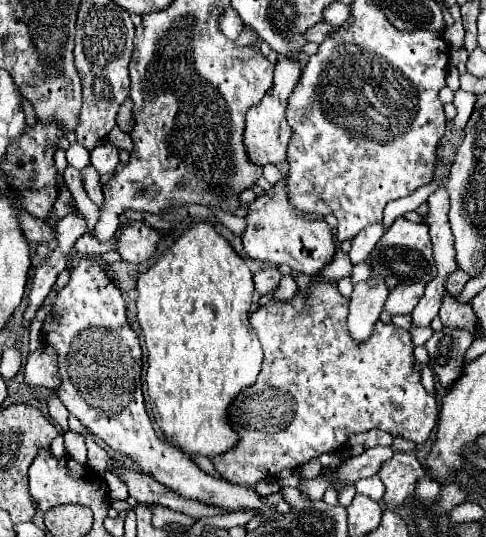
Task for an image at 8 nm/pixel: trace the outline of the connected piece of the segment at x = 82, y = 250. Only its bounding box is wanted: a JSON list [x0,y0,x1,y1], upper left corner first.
[74,233,116,257]

